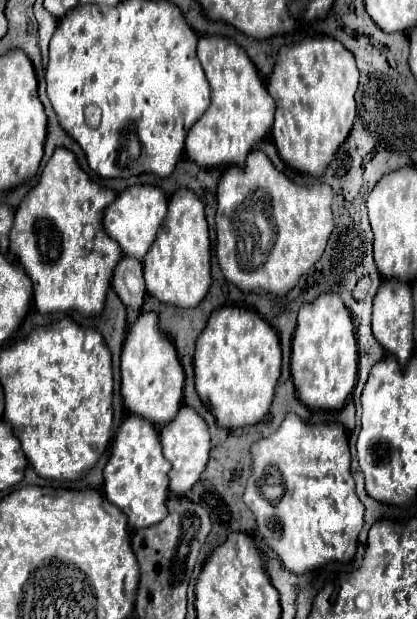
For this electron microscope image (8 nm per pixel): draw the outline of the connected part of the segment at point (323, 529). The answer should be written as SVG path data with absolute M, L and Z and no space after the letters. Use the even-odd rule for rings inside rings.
M290 412L286 414L284 422L274 434L258 440L250 448L250 456L252 456L252 476L248 478L244 490L244 504L248 504L248 508L254 512L258 522L258 532L264 536L264 540L268 540L270 548L280 556L282 564L290 572L302 574L332 560L350 562L356 554L358 534L364 524L364 506L356 496L354 478L350 474L350 450L348 450L346 428L342 424L338 426L306 424L294 412ZM270 466L280 470L284 484L284 496L274 506L258 490L258 480L264 476L264 472Z

